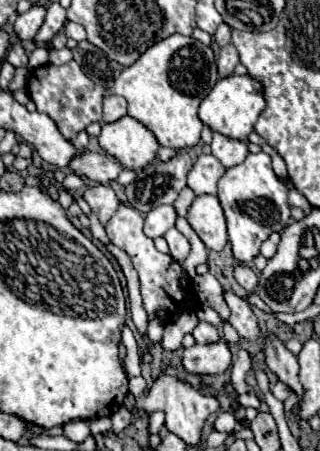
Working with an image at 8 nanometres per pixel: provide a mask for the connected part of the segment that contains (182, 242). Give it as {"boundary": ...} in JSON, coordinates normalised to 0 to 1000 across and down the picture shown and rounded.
{"boundary":[[[550,503],[525,508],[519,521],[513,521],[513,530],[519,530],[525,548],[531,548],[531,565],[538,565],[550,579],[575,579],[575,574],[588,570],[588,557],[594,557],[588,530],[575,530],[575,521],[569,521]]]}

